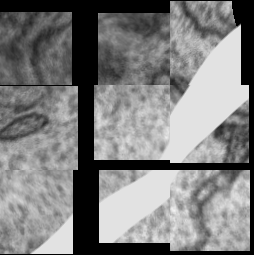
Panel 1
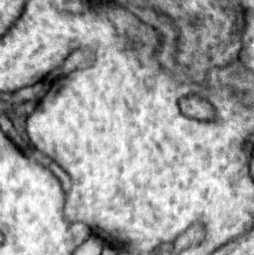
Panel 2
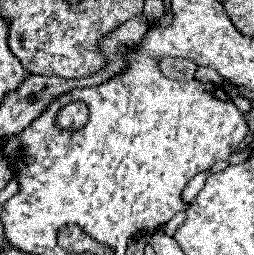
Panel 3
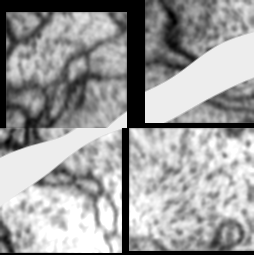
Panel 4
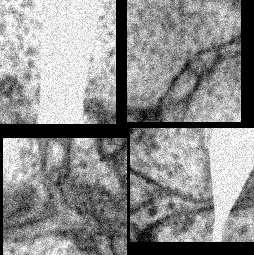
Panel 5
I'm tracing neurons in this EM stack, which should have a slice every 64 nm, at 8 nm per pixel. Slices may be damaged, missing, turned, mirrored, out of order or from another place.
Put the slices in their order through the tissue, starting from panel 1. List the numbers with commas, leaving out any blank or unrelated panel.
1, 2, 3, 4, 5

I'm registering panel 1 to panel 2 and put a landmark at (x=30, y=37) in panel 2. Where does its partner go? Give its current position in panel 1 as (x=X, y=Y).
(x=180, y=39)

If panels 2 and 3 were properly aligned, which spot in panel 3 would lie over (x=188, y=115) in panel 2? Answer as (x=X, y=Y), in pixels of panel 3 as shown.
(x=81, y=124)

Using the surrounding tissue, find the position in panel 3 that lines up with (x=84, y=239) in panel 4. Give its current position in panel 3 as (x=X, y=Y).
(x=212, y=215)

